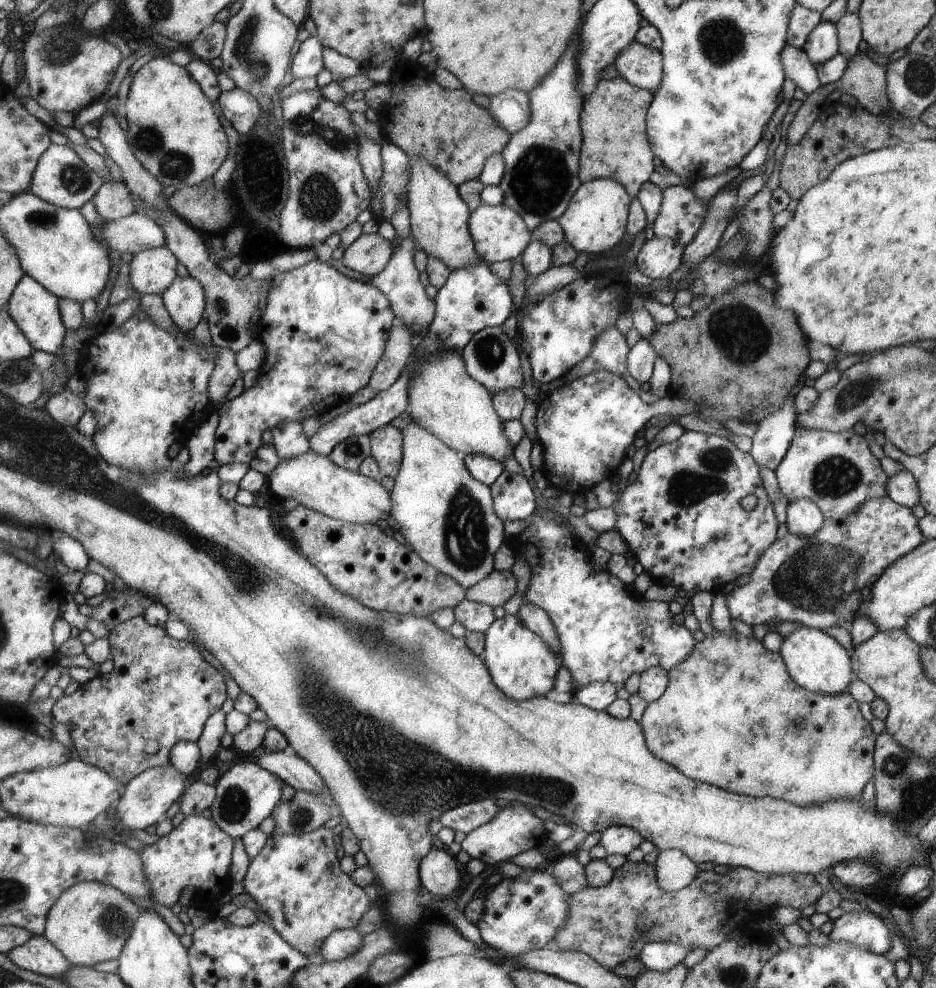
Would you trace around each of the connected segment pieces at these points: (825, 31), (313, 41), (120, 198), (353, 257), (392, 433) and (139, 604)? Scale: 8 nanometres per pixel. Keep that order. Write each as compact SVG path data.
M824 18L809 36L809 43L803 50L816 66L833 58L839 52L839 39L836 23Z
M310 36L298 46L298 53L293 59L292 74L294 79L316 77L324 68L323 47L316 36Z
M124 182L107 183L93 201L106 221L116 221L136 212L132 193Z
M363 233L340 259L340 264L366 276L378 275L390 261L393 254L392 242L378 233Z
M385 425L368 436L371 441L371 456L380 466L380 477L394 480L404 456L404 433L402 430Z
M133 588L128 589L130 592L126 593L115 589L109 590L106 594L107 598L94 611L93 616L104 622L111 632L130 618L137 615L144 616L147 608L153 604Z

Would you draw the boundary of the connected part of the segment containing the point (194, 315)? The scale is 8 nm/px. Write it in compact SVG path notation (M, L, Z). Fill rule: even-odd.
M191 275L186 278L178 276L162 297L172 321L182 331L192 332L205 315L208 302L204 286Z

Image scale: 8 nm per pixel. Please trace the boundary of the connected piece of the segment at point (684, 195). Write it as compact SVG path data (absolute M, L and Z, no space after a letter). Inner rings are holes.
M681 183L666 188L660 215L652 223L655 237L671 239L684 248L693 243L705 224L710 201L698 199L691 189Z

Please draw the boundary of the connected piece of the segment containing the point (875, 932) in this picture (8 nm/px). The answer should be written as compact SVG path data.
M845 912L833 923L830 940L846 941L882 955L892 949L892 932L878 914Z

